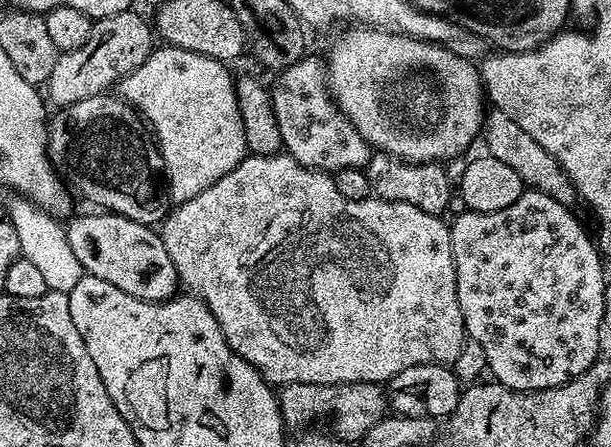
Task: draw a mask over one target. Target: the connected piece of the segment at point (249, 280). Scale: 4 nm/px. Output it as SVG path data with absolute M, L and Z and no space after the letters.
M284 152L249 154L236 168L231 172L227 172L227 176L223 176L223 180L215 180L215 184L211 184L211 188L203 188L203 192L199 192L199 196L195 196L186 202L178 202L172 208L174 210L170 214L166 213L164 215L163 221L159 226L159 233L163 240L163 248L167 248L167 256L171 256L171 264L175 264L178 283L193 297L199 298L207 304L207 308L215 316L215 320L219 324L219 328L223 332L229 347L239 356L243 356L243 360L247 360L247 364L251 364L257 369L265 377L265 381L274 387L280 388L287 384L339 384L340 382L376 382L385 384L399 372L403 372L403 368L415 368L415 364L431 364L432 362L453 363L455 356L459 356L459 348L463 348L463 344L467 341L463 312L459 312L457 273L455 272L455 260L453 259L453 245L449 235L450 227L447 225L447 222L444 222L446 220L444 217L431 212L423 212L423 208L415 208L415 204L399 204L398 202L383 200L376 196L370 196L363 200L347 200L335 189L333 179L326 171L307 168Z

